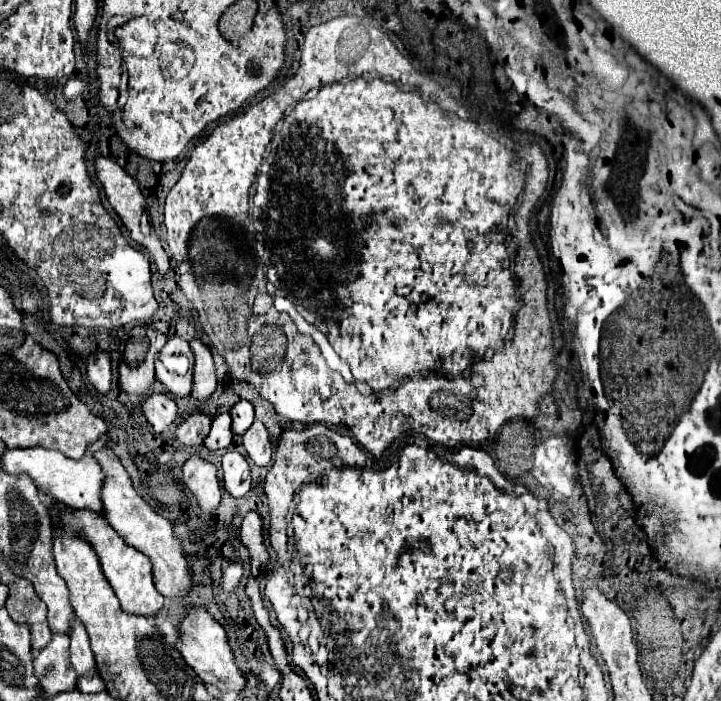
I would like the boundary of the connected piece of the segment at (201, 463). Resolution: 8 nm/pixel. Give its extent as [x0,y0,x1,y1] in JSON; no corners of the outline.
[183,456,221,514]

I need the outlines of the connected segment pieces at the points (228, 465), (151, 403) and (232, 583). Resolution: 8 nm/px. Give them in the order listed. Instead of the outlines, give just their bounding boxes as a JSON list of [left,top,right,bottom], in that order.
[[221,452,251,498],[143,394,177,432],[221,562,243,592]]

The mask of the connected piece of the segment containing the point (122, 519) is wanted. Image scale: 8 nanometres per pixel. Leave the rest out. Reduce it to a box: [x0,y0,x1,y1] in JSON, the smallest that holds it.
[95,448,191,602]

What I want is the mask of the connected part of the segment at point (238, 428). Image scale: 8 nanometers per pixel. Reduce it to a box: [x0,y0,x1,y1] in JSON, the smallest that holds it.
[231,400,253,434]

